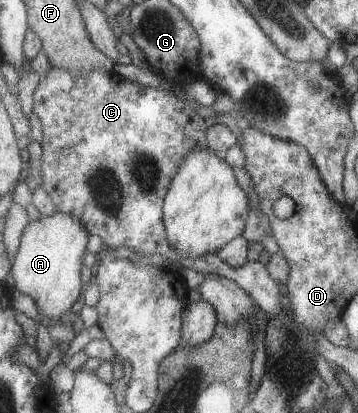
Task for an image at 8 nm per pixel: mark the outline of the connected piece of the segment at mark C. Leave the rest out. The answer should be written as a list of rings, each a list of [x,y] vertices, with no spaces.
[[[52,67],[45,78],[41,78],[33,92],[33,111],[43,125],[43,154],[41,154],[42,187],[57,207],[57,211],[81,218],[89,234],[100,236],[105,249],[116,250],[127,246],[140,256],[164,256],[183,267],[204,274],[215,274],[233,280],[267,314],[277,316],[286,312],[281,304],[279,284],[271,278],[265,263],[248,262],[243,267],[231,268],[216,253],[203,254],[196,258],[181,256],[169,244],[163,223],[164,199],[171,186],[173,176],[183,164],[185,154],[208,148],[204,118],[197,107],[190,105],[178,88],[166,91],[140,86],[118,73],[93,70],[83,76],[75,76],[63,68]]]

